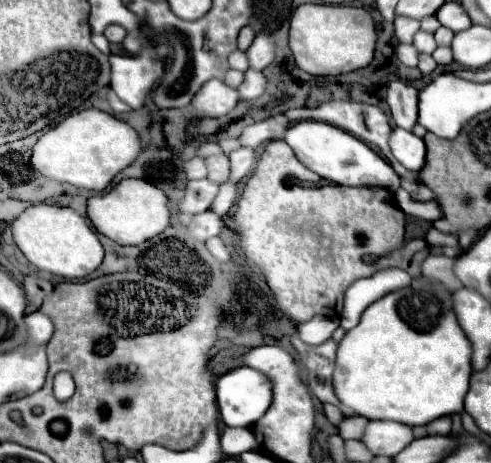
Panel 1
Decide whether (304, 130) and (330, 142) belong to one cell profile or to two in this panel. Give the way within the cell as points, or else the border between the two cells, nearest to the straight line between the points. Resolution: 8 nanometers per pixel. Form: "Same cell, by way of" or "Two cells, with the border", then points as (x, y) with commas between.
Same cell, by way of (318, 142)

